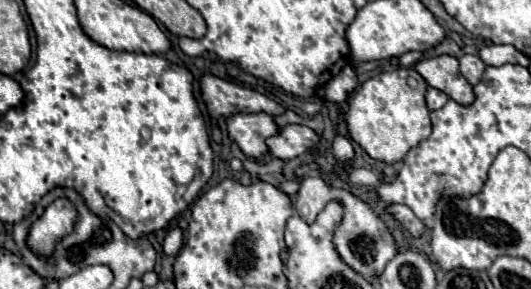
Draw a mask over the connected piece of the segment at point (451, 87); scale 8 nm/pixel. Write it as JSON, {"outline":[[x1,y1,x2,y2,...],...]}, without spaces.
{"outline":[[438,55,430,59,422,59,414,67,430,87,436,87,444,91,450,99,470,105,474,101,472,85,460,75,458,71,458,59,450,55]]}

